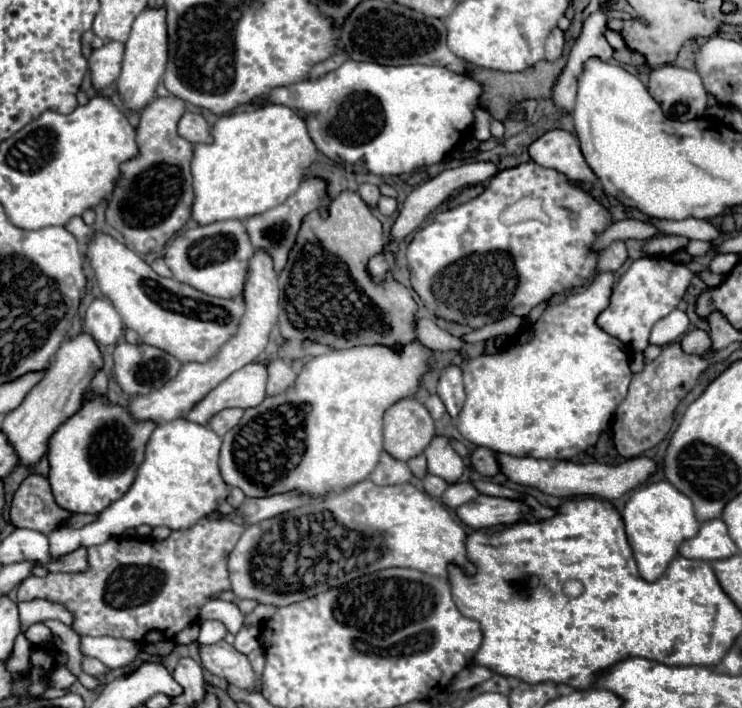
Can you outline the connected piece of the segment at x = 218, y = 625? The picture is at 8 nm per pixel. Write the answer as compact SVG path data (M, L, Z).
M202 621L200 623L200 637L198 637L198 643L202 645L212 645L212 643L218 643L224 639L226 635L226 627L222 621Z

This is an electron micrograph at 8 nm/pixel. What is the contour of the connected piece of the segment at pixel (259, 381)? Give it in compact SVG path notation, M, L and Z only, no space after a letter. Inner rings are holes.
M250 363L228 379L224 379L216 389L212 389L190 413L188 419L206 425L212 415L226 407L256 407L266 397L266 363Z

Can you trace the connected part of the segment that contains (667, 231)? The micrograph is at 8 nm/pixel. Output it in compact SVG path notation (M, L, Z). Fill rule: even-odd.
M648 219L650 225L654 225L664 235L682 235L688 239L700 239L700 241L716 241L722 231L714 227L706 219L682 219L682 221L668 221L668 219Z

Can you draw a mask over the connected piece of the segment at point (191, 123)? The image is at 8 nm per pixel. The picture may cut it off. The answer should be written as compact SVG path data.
M186 111L178 121L178 135L190 143L210 143L210 127L206 119L198 113Z

